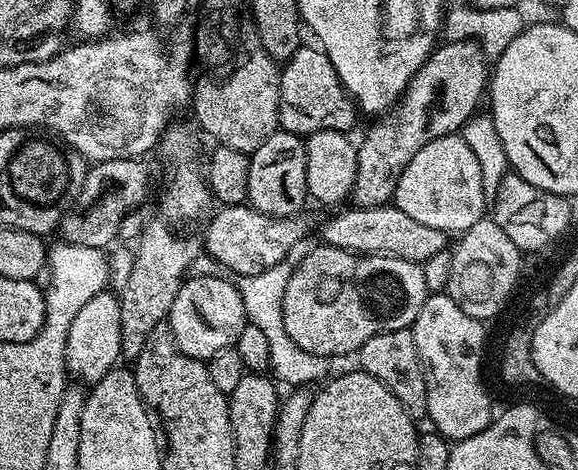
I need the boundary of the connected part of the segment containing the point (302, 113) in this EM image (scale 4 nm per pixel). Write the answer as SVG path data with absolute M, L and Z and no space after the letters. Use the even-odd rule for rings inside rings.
M303 46L299 50L295 50L295 54L291 54L289 60L284 61L283 67L281 68L281 89L279 90L279 125L284 131L295 134L302 138L315 134L319 130L335 130L336 132L343 132L346 134L352 133L352 128L357 124L357 116L359 117L359 109L356 104L354 104L351 97L349 97L348 92L339 82L339 74L335 74L335 66L331 66L331 58L327 58L327 54L321 51L320 47Z

